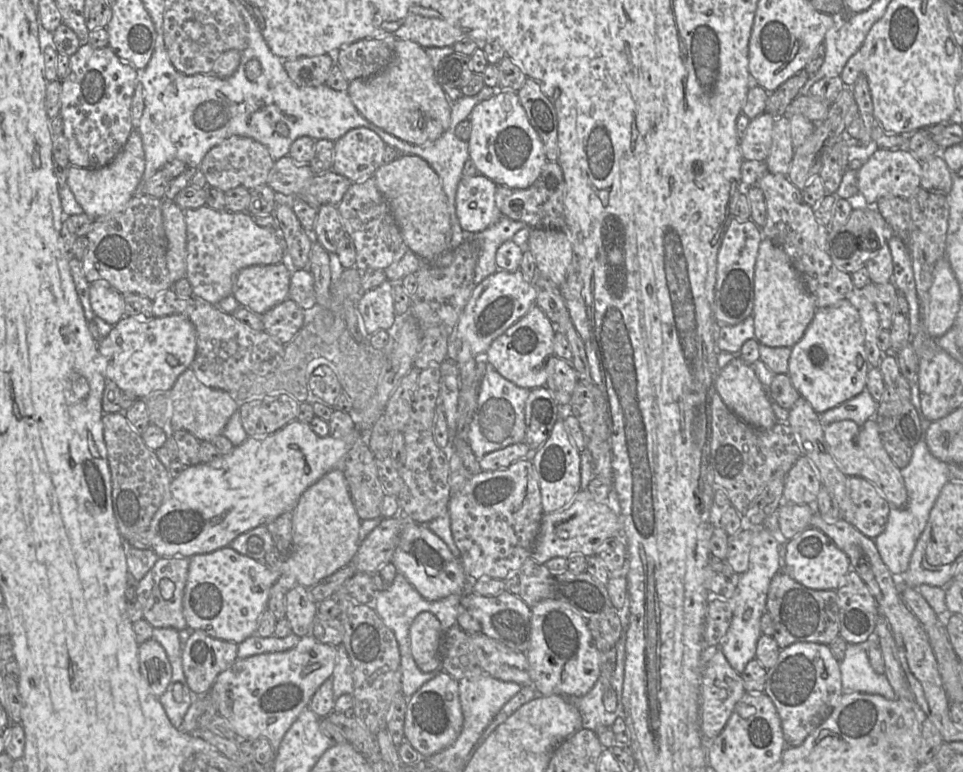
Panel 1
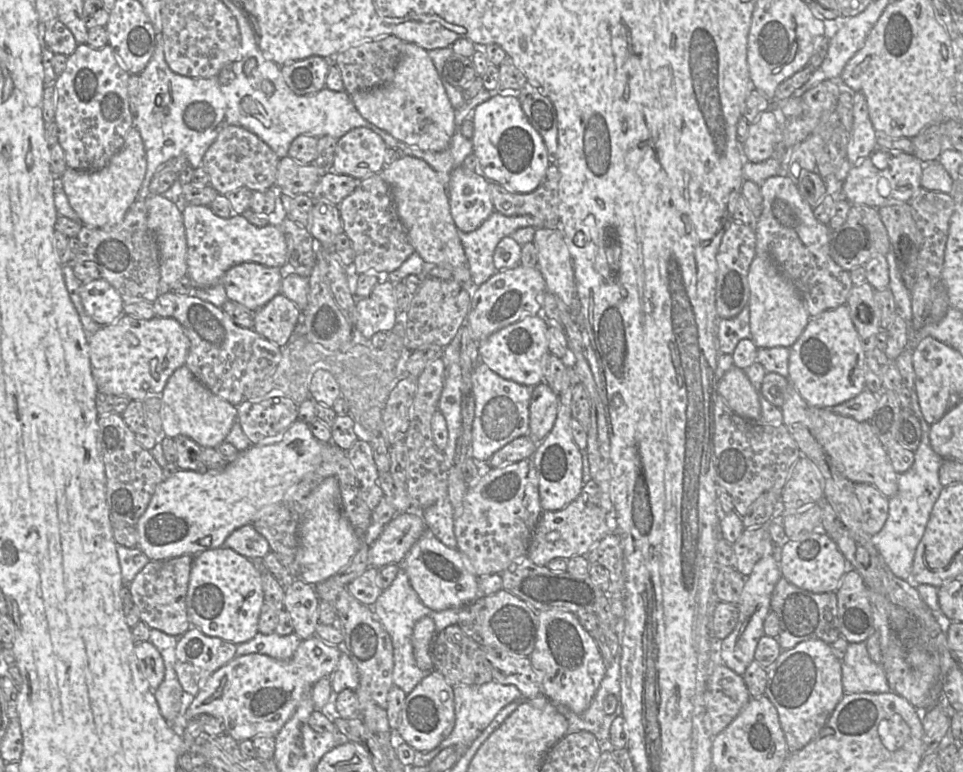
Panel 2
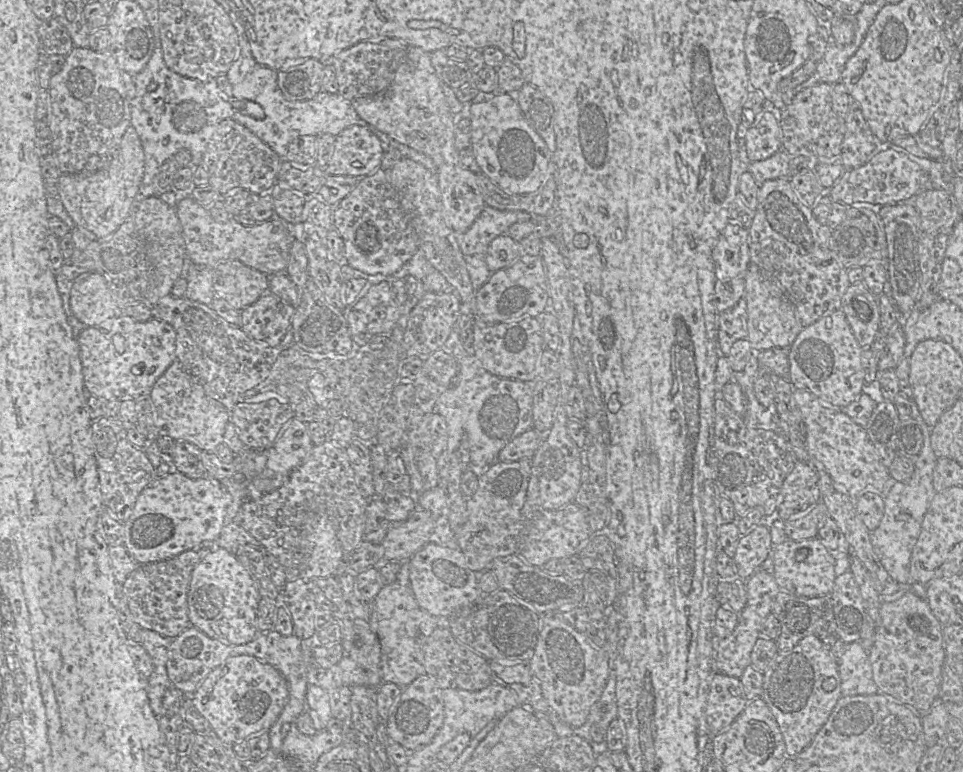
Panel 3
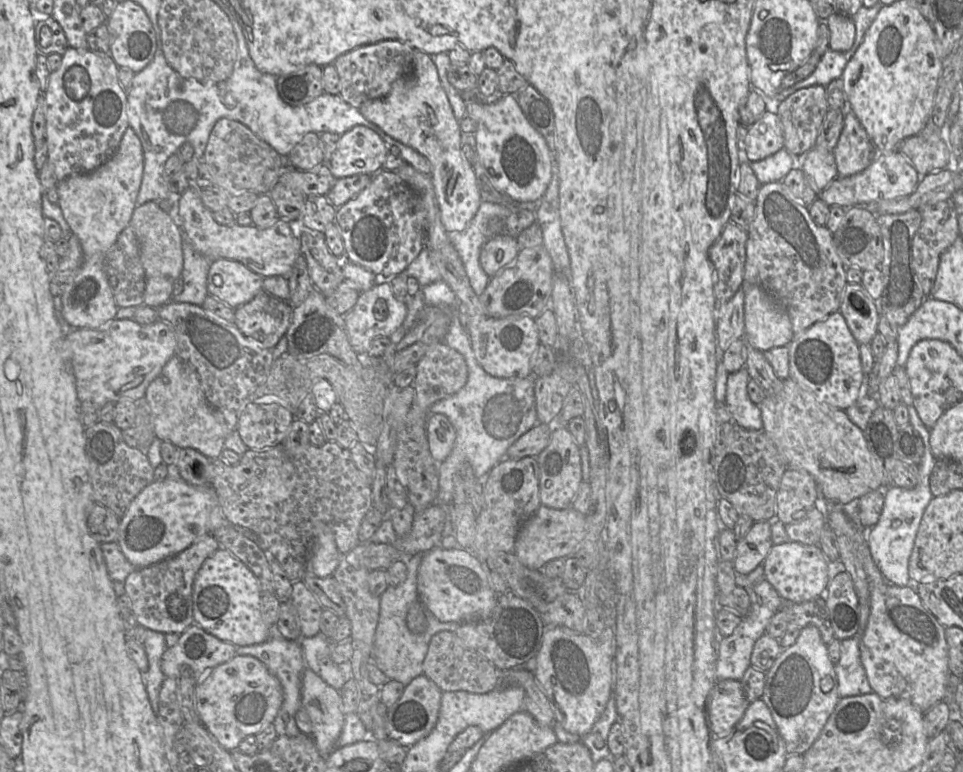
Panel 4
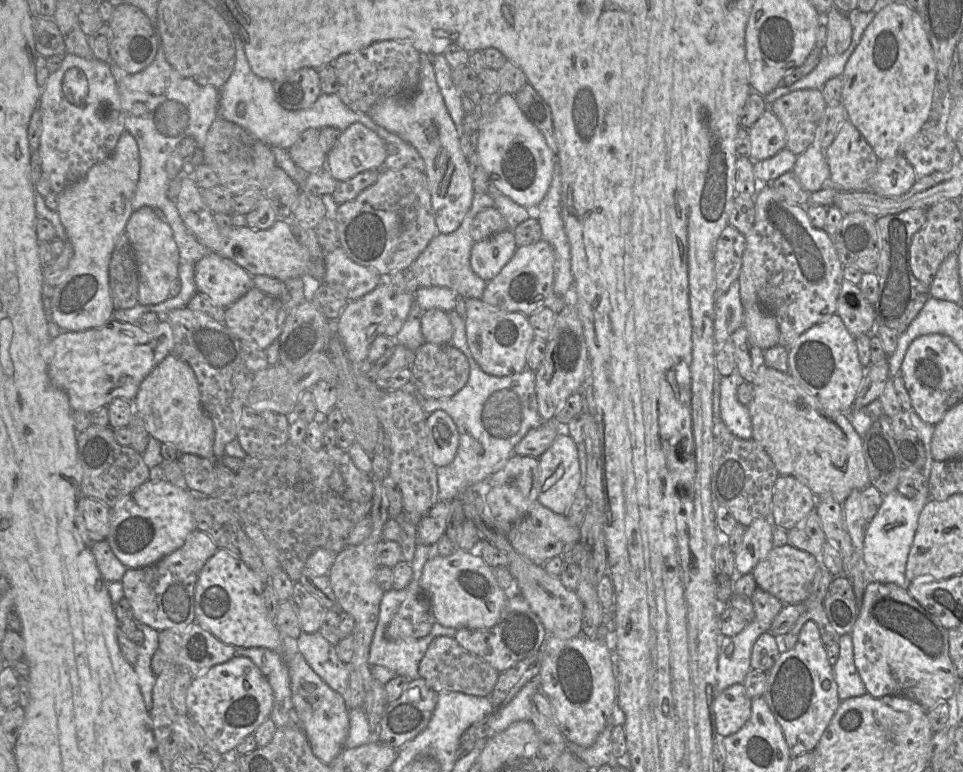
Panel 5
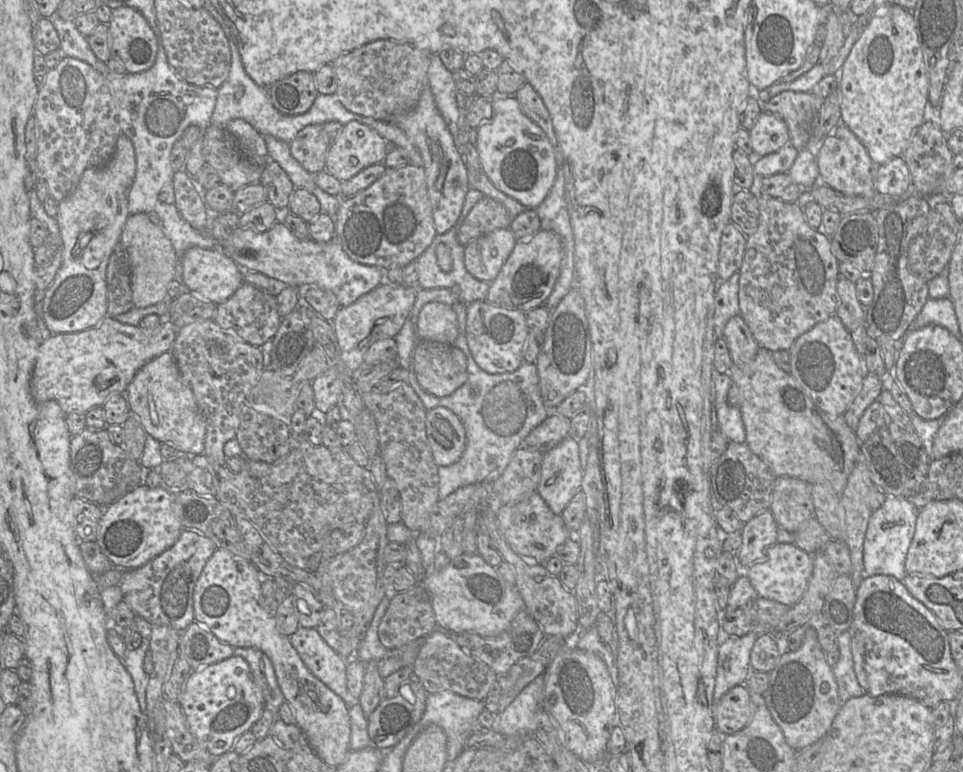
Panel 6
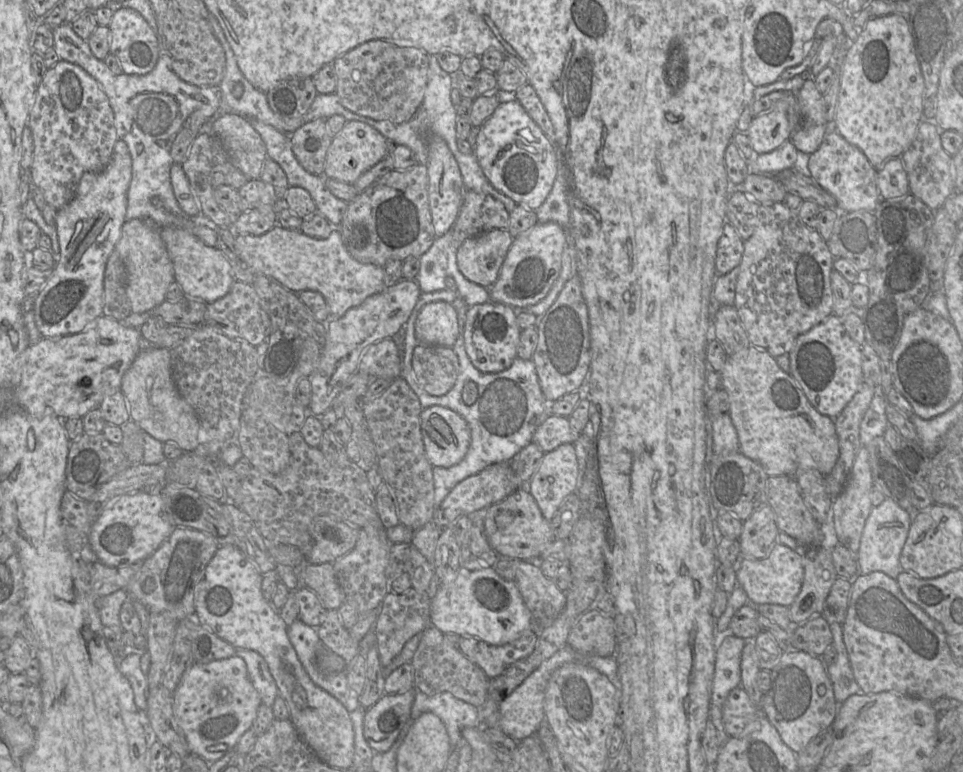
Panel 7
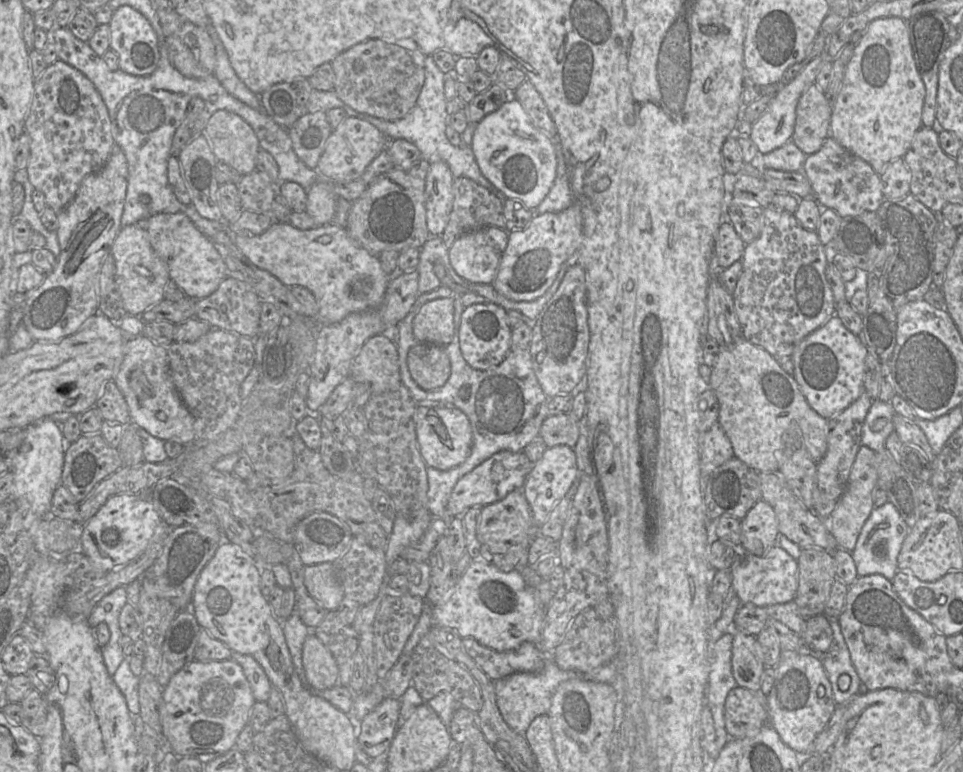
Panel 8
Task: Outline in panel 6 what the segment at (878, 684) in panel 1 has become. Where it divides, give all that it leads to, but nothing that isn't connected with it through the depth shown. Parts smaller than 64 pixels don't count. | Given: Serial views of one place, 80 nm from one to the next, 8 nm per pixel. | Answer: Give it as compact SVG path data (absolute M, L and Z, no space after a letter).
M848 631L837 633L837 647L839 659L832 667L832 673L838 687L838 696L841 702L860 697L866 691L860 686L854 672L854 663L851 653L851 641Z

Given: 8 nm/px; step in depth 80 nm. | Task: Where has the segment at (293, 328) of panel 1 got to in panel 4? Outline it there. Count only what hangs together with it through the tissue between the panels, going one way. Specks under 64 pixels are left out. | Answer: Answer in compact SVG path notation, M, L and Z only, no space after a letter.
M261 290L249 302L234 309L234 324L261 347L272 350L286 334L294 306Z

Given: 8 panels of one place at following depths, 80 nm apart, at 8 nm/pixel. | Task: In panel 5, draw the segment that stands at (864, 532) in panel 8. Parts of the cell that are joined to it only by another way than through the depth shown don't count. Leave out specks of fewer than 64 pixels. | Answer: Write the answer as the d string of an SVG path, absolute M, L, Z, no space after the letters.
M898 490L883 497L883 502L871 519L864 536L864 562L871 579L890 582L907 589L906 564L918 527L919 515L927 501L916 501L903 496Z

